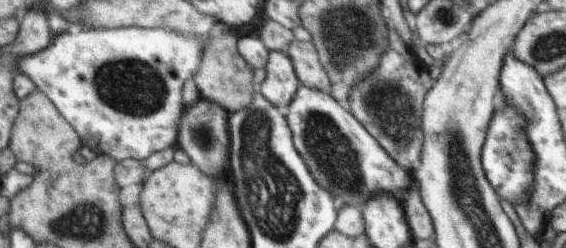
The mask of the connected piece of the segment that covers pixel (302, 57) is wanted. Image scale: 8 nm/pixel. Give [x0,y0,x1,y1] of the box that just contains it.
[287,40,331,93]

